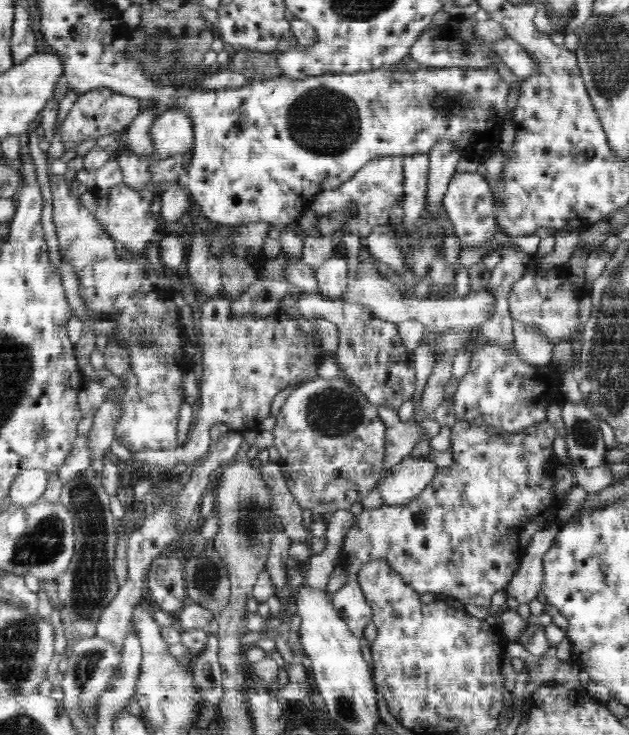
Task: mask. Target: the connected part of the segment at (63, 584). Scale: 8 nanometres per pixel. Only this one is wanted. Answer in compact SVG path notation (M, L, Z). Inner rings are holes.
M91 467L68 481L62 487L59 499L72 515L76 535L72 562L64 570L64 574L55 580L61 602L60 619L68 641L67 647L74 648L82 640L96 635L97 622L102 611L118 592L119 584L113 569L118 519L110 511L109 495L102 487L101 475Z

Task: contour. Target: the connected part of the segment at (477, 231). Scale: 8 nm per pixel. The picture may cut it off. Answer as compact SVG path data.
M473 167L466 172L455 172L448 184L443 204L450 221L454 224L462 248L491 245L498 225L494 216L495 198L484 176L477 174Z

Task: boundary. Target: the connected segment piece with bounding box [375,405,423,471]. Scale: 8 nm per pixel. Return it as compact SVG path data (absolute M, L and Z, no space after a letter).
M376 405L378 414L383 420L386 435L386 452L384 468L389 471L398 464L405 456L410 455L413 448L419 443L423 433L420 424L402 423L398 413L390 407Z

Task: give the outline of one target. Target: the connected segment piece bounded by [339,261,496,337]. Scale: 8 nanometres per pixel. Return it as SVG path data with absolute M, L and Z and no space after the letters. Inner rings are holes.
M360 262L354 284L348 286L344 297L339 300L349 304L358 304L361 308L367 310L373 317L398 324L405 320L420 321L424 325L426 333L432 337L437 337L450 329L461 331L474 329L482 322L486 322L492 312L495 311L496 298L493 292L489 292L488 286L482 288L480 292L470 292L466 298L460 298L455 295L449 295L444 298L426 298L403 295L397 288L385 277L382 277L373 265Z

